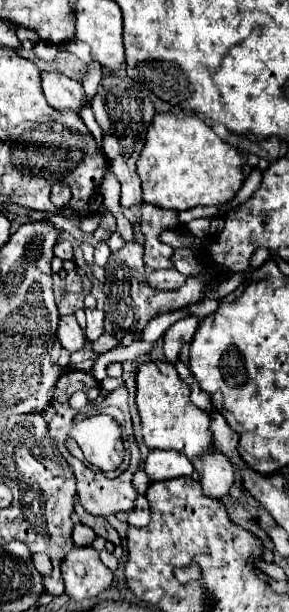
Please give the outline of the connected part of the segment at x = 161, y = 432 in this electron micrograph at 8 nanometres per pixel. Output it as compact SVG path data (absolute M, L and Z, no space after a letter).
M143 362L137 370L137 408L143 424L143 440L149 448L179 450L189 460L203 454L211 446L209 414L199 410L191 398L191 390L179 378L177 370L169 362Z

